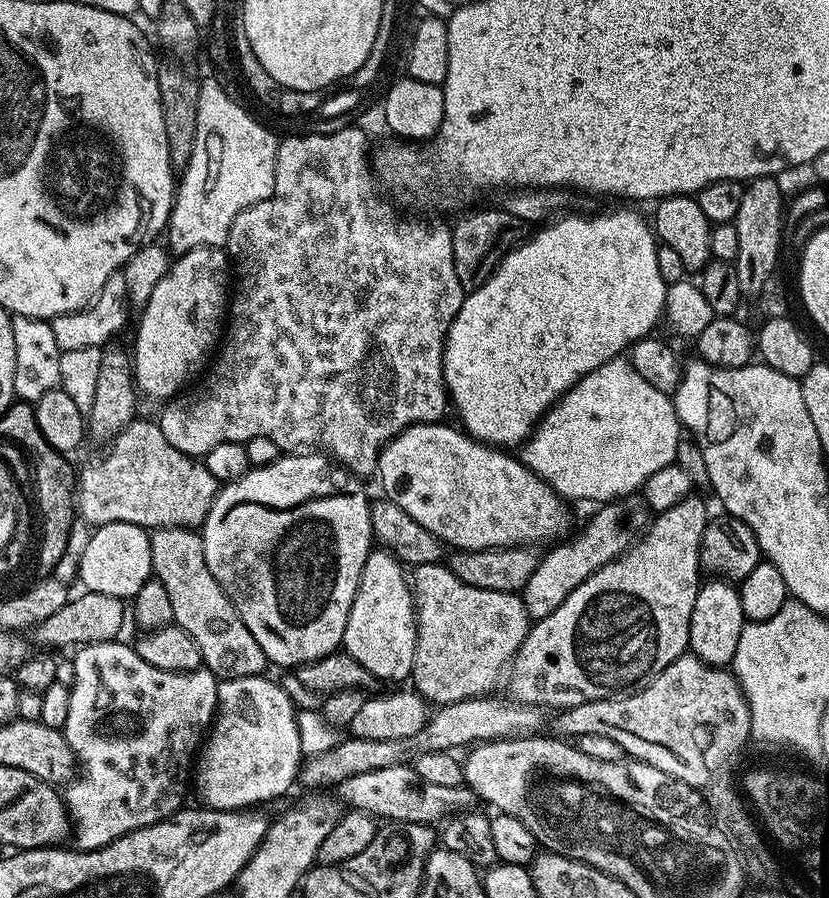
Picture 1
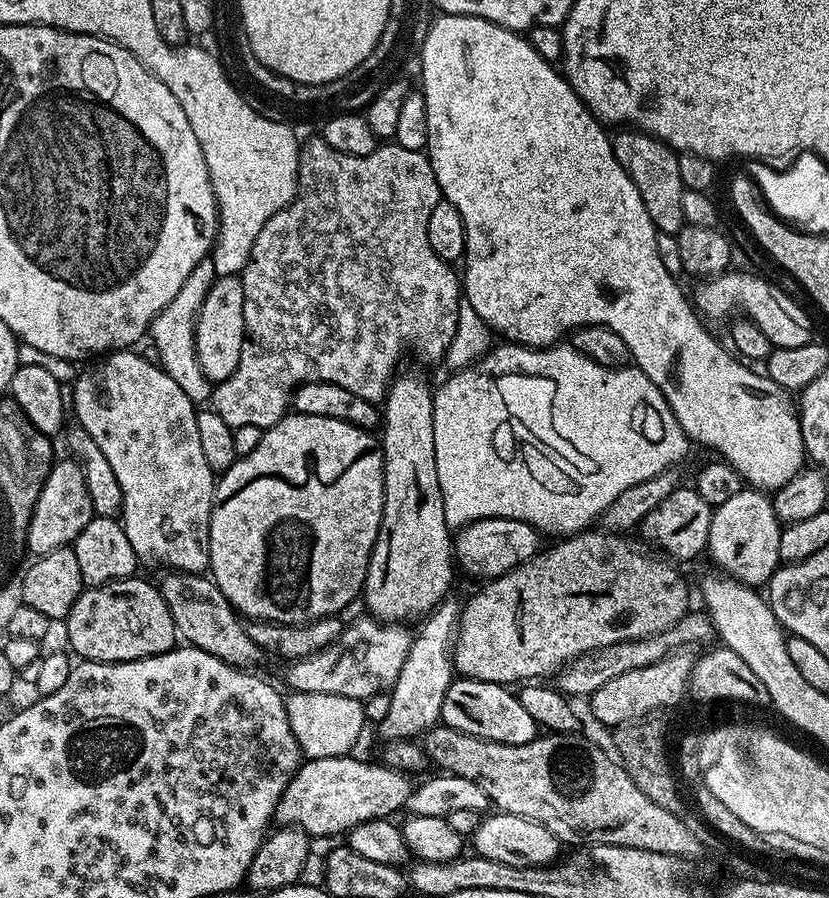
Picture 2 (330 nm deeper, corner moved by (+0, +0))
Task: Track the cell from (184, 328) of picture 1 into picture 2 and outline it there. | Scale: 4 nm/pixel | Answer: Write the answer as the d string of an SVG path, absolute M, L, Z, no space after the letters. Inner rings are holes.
M217 275L205 294L196 315L195 329L192 333L196 350L197 365L205 379L219 382L230 378L238 366L238 358L244 345L244 287L239 275Z

